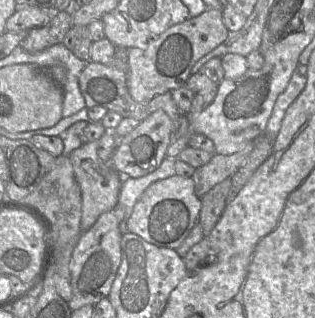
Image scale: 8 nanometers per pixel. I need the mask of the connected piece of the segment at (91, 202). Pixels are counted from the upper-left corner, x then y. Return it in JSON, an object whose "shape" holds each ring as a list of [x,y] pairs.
{"shape":[[[98,141],[88,142],[72,151],[72,153],[69,155],[73,165],[75,179],[81,192],[82,233],[88,231],[101,214],[112,210],[118,204],[122,184],[123,176],[112,167],[110,162],[104,162],[99,158],[97,148]]]}

